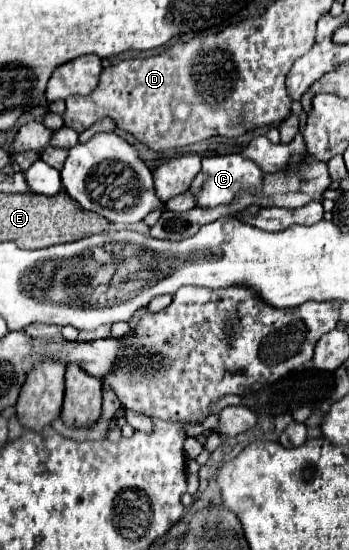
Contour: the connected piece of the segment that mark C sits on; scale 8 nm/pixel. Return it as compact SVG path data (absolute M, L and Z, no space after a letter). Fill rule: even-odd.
M240 153L204 157L202 169L190 185L190 193L194 195L196 205L202 209L212 209L218 205L230 205L242 191L256 193L258 189L262 189L262 171L258 169L258 165L254 161L248 161Z

